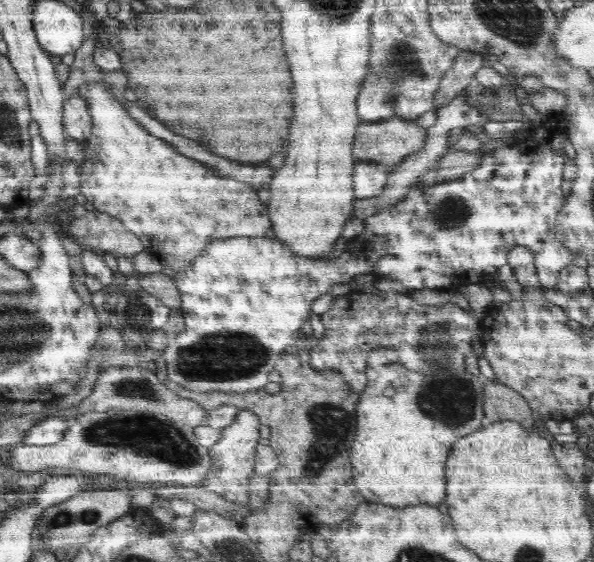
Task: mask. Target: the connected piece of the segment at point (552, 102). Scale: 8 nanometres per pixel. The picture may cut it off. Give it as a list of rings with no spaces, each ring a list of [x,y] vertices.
[[[515,86],[513,89],[520,105],[531,105],[544,118],[560,114],[566,104],[566,95],[555,91],[551,87],[544,87],[539,92],[530,96],[521,87]]]

